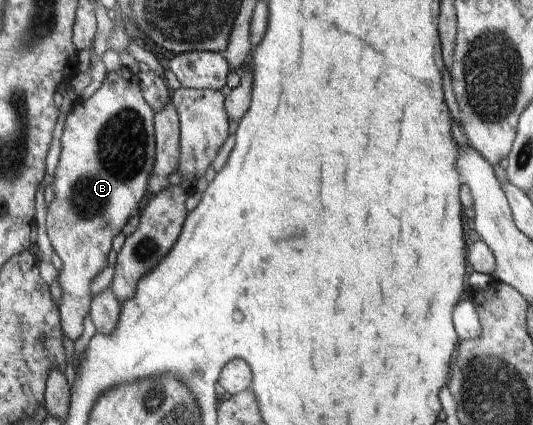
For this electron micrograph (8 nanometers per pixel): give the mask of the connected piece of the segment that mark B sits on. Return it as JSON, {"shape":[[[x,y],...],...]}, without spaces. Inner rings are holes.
{"shape":[[[126,67],[107,73],[101,88],[90,98],[78,99],[77,106],[66,116],[61,135],[61,156],[52,184],[55,198],[47,209],[47,235],[53,251],[62,261],[57,281],[62,290],[58,306],[62,334],[75,343],[84,332],[85,318],[91,308],[91,285],[108,267],[106,256],[113,238],[125,224],[139,214],[139,204],[146,194],[155,164],[154,111],[143,98],[139,78]]]}

